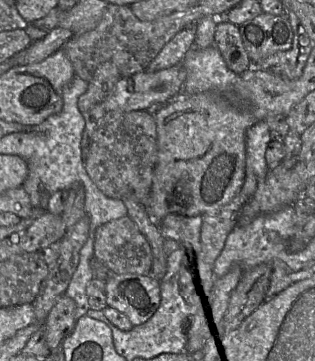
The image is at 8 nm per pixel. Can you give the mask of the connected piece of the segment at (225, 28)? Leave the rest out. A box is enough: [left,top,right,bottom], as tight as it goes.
[215,21,254,75]

